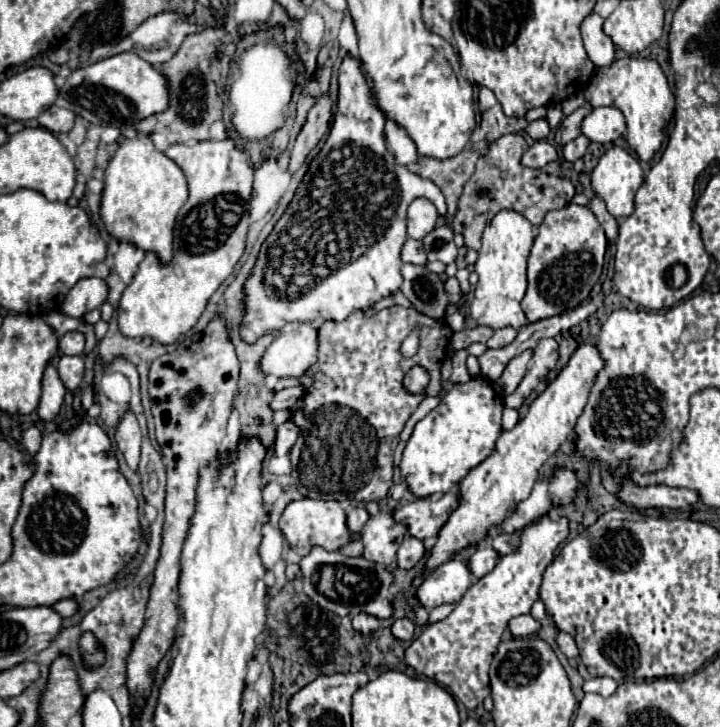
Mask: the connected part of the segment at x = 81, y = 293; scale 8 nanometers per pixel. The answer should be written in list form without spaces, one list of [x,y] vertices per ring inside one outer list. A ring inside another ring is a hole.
[[[82,279],[72,287],[62,303],[62,313],[68,317],[84,317],[84,313],[100,307],[106,301],[108,287],[104,279]]]

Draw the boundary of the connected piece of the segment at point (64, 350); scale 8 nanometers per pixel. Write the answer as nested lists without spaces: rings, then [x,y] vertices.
[[[70,331],[60,337],[60,353],[62,355],[82,355],[84,351],[84,335],[78,331]]]

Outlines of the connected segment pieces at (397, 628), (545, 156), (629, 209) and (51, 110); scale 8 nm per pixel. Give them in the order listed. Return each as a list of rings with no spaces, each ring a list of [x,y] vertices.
[[[398,619],[392,625],[392,635],[402,639],[402,641],[412,641],[414,639],[414,621],[412,619]]]
[[[536,141],[526,153],[524,153],[524,159],[522,163],[526,167],[532,167],[532,169],[540,169],[552,161],[558,161],[558,151],[554,145],[550,145],[548,141]]]
[[[610,147],[592,169],[592,187],[604,199],[616,219],[634,213],[634,195],[644,181],[644,171],[634,155],[622,147]]]
[[[52,105],[38,117],[38,123],[40,123],[40,127],[44,127],[44,129],[48,129],[52,133],[70,131],[72,125],[74,125],[74,113],[70,109]]]

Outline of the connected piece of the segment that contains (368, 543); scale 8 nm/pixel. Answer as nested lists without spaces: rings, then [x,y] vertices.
[[[380,511],[372,515],[362,529],[364,559],[380,565],[390,565],[396,561],[396,551],[406,535],[408,525],[394,521],[392,511]]]

